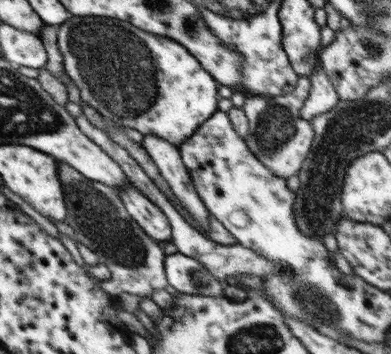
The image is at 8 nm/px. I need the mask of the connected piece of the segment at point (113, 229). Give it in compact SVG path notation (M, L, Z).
M57 161L57 172L66 202L65 223L74 229L77 241L92 249L99 263L110 270L110 281L104 283L102 289L112 296L132 293L148 298L156 289L164 289L169 284L165 274L166 254L128 213L117 190L84 177L63 161Z

